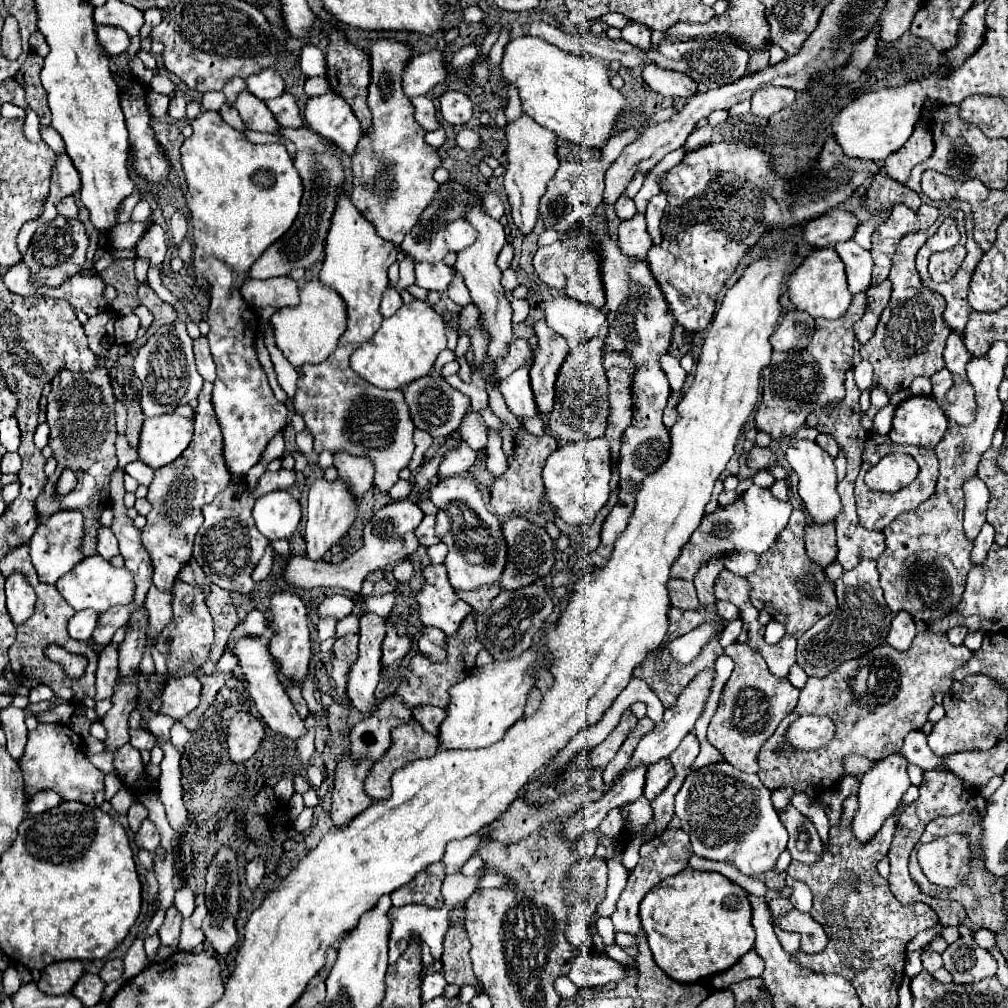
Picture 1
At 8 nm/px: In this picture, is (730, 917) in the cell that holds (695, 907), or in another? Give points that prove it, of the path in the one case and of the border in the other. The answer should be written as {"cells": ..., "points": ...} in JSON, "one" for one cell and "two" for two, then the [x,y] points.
{"cells":"one","points":[[714,923]]}

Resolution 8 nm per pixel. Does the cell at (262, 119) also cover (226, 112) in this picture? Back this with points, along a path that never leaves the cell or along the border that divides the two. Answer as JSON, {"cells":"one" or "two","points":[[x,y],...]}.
{"cells":"two","points":[[234,105],[234,108],[236,108],[236,110],[240,113],[240,116],[242,117],[244,124],[247,125],[247,128]]}

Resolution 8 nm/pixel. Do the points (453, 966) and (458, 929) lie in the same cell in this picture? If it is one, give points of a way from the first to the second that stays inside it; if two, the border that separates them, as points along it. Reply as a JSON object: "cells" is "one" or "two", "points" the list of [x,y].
{"cells":"one","points":[[459,948]]}

